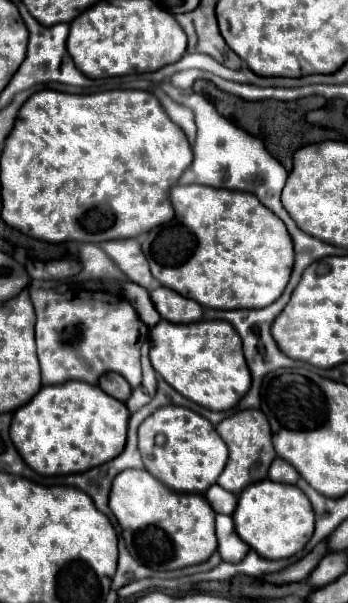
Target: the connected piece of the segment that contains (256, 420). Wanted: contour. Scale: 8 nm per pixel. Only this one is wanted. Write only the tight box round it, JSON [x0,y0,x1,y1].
[216,409,276,493]

